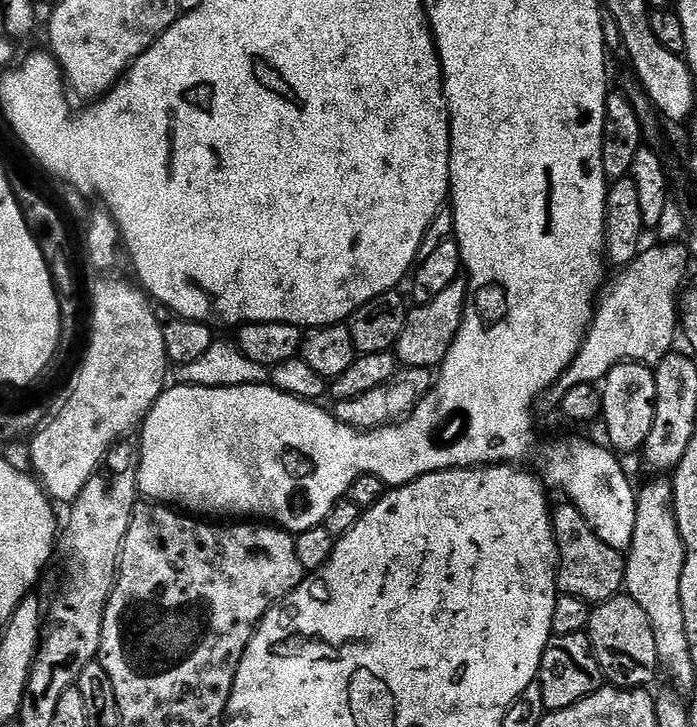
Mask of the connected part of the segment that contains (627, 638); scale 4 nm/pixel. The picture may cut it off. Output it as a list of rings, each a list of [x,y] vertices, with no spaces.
[[[621,594],[595,605],[589,611],[586,631],[594,658],[598,658],[600,673],[611,687],[647,689],[652,686],[648,684],[655,682],[660,668],[658,646],[654,642],[654,630],[650,630],[650,618],[646,618],[646,610],[642,610],[632,596]]]

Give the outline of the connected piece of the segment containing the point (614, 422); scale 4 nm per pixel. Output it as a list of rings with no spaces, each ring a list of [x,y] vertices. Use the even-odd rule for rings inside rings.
[[[620,363],[606,374],[602,381],[602,423],[614,451],[639,453],[643,449],[650,426],[654,426],[655,397],[656,374],[645,364]]]

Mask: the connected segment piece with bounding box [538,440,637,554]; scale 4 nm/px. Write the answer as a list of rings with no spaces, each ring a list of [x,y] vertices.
[[[560,440],[545,450],[538,472],[549,489],[565,492],[567,503],[582,510],[582,518],[606,546],[627,553],[634,538],[637,489],[624,484],[624,468],[618,461],[600,460],[600,448],[592,440]]]

